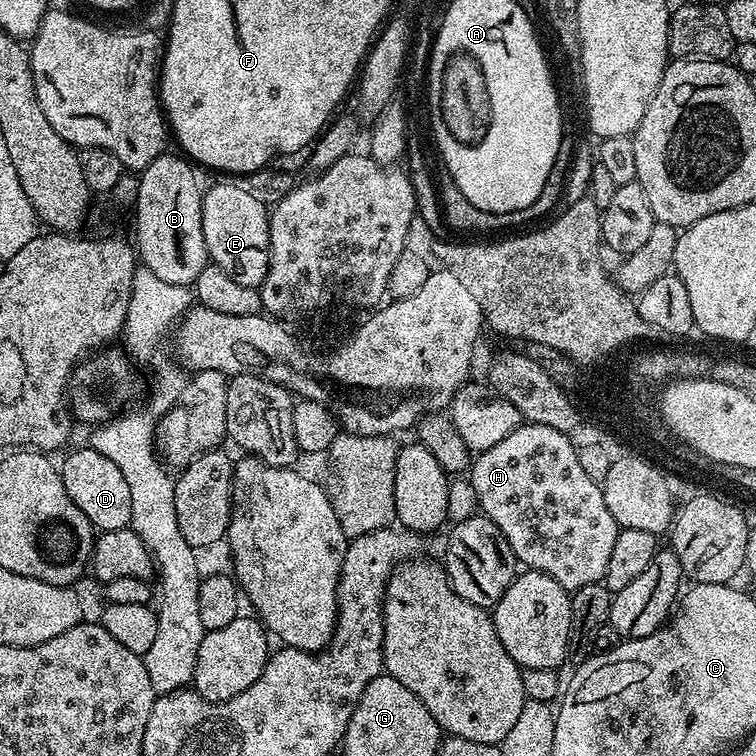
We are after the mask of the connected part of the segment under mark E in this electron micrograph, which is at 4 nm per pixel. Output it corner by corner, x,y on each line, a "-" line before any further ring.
236,183
216,184
202,196
202,234
208,259
241,286
259,288
270,262
269,209

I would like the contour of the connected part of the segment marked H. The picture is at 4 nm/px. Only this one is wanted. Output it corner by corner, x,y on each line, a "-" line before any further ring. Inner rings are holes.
523,422
506,438
471,461
470,479
474,494
478,494
479,511
498,526
510,550
525,569
554,578
554,582
569,594
582,586
603,581
610,554
614,551
614,540
618,538
621,527
606,506
603,487
590,478
578,463
578,454
569,433

